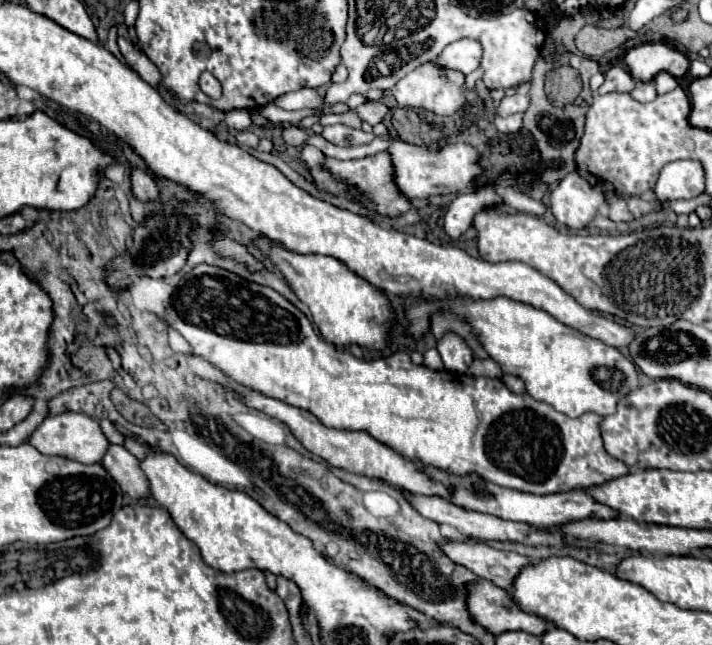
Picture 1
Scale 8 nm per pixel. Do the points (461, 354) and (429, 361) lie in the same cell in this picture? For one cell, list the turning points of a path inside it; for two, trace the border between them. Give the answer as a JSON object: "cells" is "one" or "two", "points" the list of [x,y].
{"cells":"two","points":[[436,348],[437,351],[439,351],[439,355],[441,355],[441,359],[443,360],[445,370]]}

